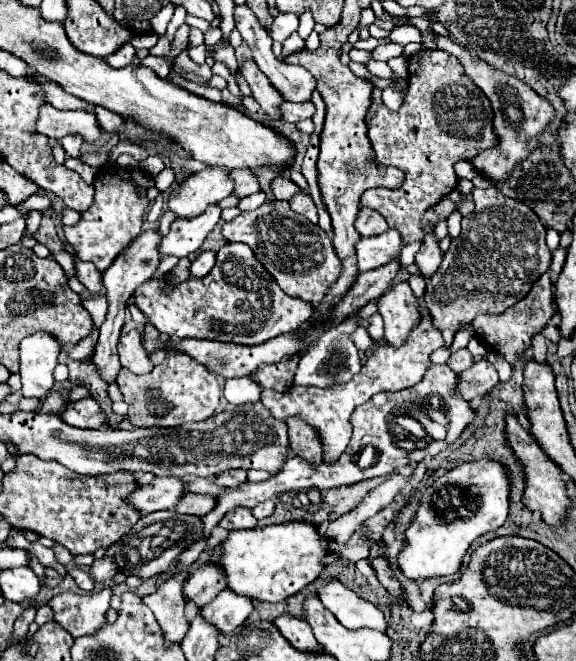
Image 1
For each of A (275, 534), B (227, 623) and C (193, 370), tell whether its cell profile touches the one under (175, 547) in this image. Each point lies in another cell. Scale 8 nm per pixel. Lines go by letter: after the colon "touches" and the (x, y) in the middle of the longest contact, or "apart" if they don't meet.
A: apart
B: apart
C: apart

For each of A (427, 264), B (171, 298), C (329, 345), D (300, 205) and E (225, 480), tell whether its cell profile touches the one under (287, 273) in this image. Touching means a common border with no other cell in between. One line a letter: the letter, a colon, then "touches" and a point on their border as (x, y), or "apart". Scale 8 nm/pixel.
A: apart
B: touches (272, 276)
C: apart
D: touches (301, 214)
E: apart

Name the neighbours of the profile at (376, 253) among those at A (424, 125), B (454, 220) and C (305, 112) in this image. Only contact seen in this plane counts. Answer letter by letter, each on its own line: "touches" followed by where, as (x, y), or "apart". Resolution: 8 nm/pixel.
A: touches (399, 235)
B: apart
C: apart

